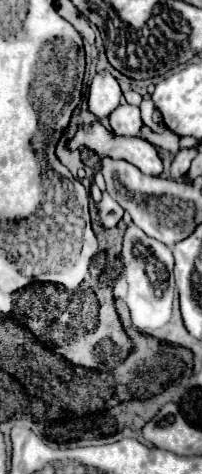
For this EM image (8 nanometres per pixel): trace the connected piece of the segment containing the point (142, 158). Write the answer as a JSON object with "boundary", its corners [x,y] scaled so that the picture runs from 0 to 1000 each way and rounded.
{"boundary":[[[505,259],[446,264],[446,276],[386,272],[366,293],[337,302],[347,314],[406,314],[436,310],[475,319],[485,327],[535,327],[574,335],[614,335],[653,348],[673,348],[713,369],[802,369],[812,344],[782,331],[782,319],[752,302],[693,293],[693,289],[594,289],[535,281]]]}

